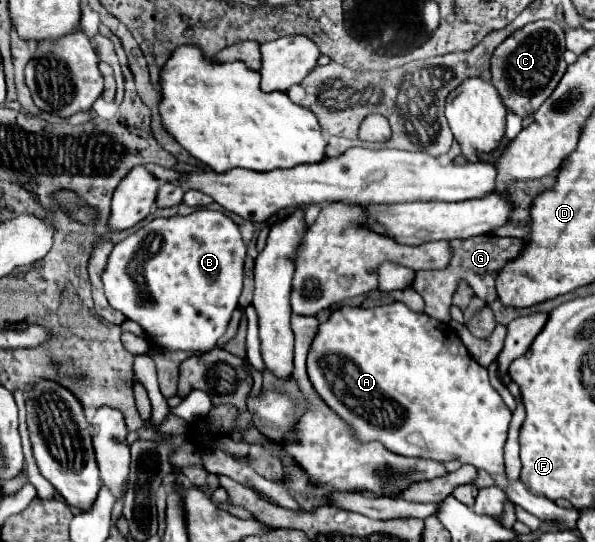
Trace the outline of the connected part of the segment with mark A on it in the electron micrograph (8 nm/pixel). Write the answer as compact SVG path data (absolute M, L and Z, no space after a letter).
M402 302L376 308L344 306L342 310L336 310L328 322L318 326L310 344L306 366L308 378L318 396L352 426L360 440L378 440L390 452L398 452L402 456L432 458L440 462L460 460L462 464L484 468L494 478L496 486L500 486L506 496L526 512L538 516L540 520L554 520L560 526L576 526L578 510L564 510L544 496L534 496L522 482L508 486L502 448L506 444L512 412L504 404L502 396L492 388L486 368L470 358L460 336L448 324L444 326L438 320L428 318L428 314L412 312Z

